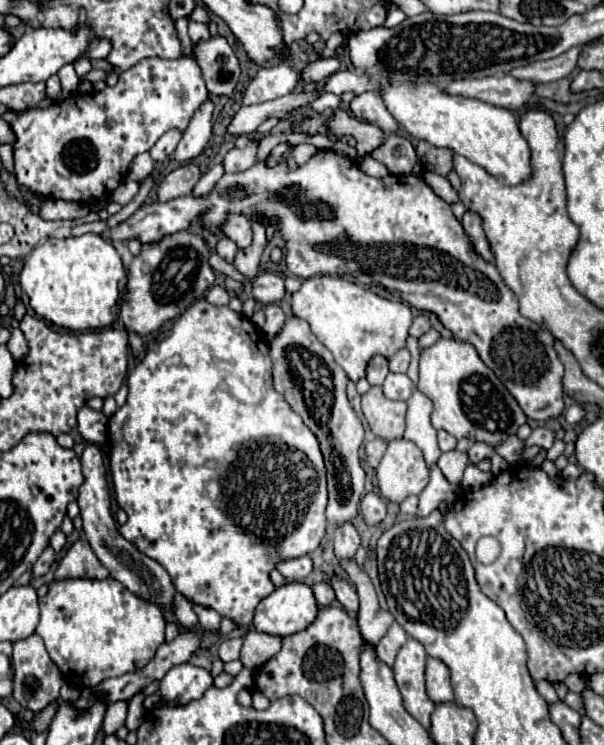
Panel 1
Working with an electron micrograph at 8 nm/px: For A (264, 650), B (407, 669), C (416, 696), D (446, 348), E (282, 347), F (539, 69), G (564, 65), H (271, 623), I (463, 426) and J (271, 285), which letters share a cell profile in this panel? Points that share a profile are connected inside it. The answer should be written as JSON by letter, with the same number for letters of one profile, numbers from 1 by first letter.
{"A":1,"B":2,"C":2,"D":3,"E":4,"F":5,"G":5,"H":6,"I":3,"J":7}

